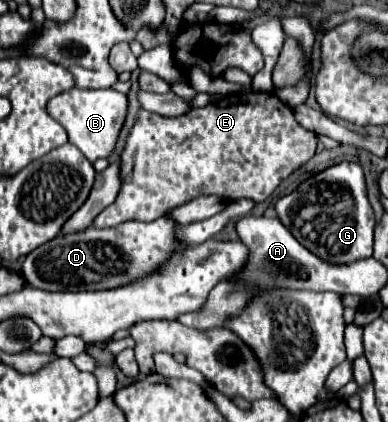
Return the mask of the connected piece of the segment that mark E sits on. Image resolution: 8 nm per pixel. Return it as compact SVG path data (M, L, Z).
M235 93L213 101L213 105L199 107L181 117L161 117L141 111L139 121L131 129L125 151L121 155L121 189L117 199L95 217L95 227L115 227L123 221L153 221L165 217L171 209L177 209L195 197L217 195L225 201L239 197L251 197L253 201L265 201L275 187L297 167L307 163L317 149L313 131L303 129L291 109L281 103L273 93Z

